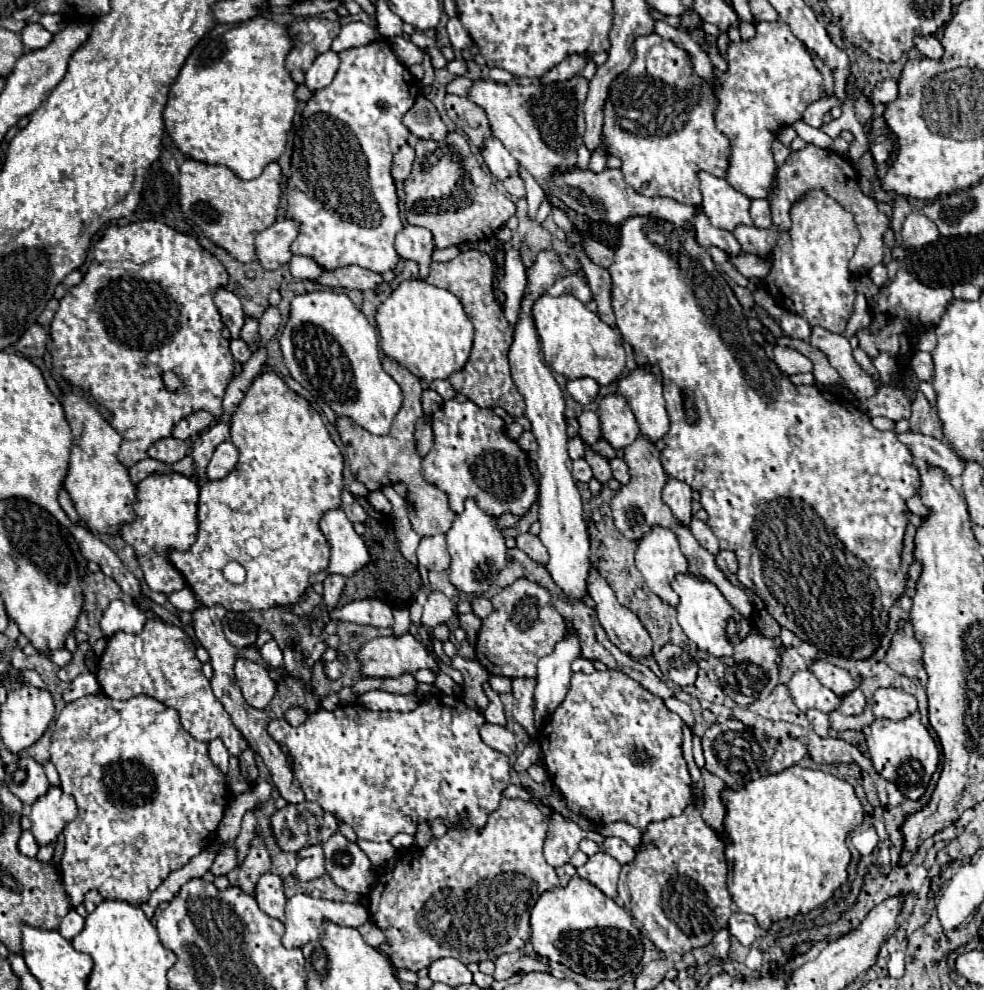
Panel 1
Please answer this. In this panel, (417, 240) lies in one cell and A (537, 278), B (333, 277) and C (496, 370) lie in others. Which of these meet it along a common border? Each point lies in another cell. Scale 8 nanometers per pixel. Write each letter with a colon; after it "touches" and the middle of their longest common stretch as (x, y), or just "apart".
A: apart
B: apart
C: touches (430, 270)

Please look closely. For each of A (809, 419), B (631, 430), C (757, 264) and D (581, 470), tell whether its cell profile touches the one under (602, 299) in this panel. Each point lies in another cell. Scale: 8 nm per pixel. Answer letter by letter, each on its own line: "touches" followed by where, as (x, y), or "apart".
A: touches (610, 297)
B: apart
C: apart
D: apart

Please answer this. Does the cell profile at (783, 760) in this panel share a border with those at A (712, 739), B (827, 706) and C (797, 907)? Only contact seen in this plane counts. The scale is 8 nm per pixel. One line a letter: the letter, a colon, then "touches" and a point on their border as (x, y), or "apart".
A: touches (770, 758)
B: apart
C: touches (783, 769)

